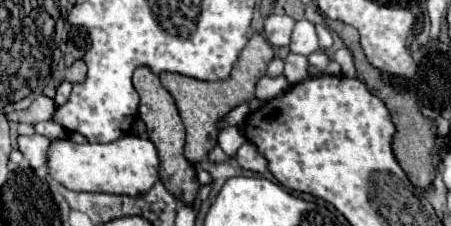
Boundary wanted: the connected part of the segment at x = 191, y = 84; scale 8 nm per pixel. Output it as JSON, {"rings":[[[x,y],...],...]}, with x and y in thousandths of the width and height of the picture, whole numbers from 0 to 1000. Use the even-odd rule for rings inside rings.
{"rings":[[[563,146],[550,181],[550,199],[541,208],[541,226],[528,252],[523,305],[514,305],[514,341],[506,358],[479,358],[479,367],[457,367],[457,358],[435,358],[426,341],[408,341],[395,323],[355,323],[355,358],[364,376],[364,394],[386,429],[395,500],[404,518],[404,544],[412,562],[412,659],[408,659],[408,695],[435,730],[448,712],[452,686],[461,686],[475,650],[479,650],[479,615],[483,615],[483,535],[497,527],[519,473],[537,465],[541,447],[563,429],[563,394],[568,394],[568,358],[581,341],[581,323],[590,314],[594,279],[603,270],[608,226],[603,199],[594,199],[594,181],[576,155]]]}

